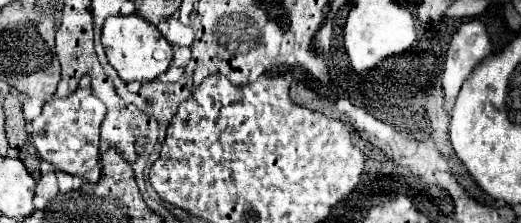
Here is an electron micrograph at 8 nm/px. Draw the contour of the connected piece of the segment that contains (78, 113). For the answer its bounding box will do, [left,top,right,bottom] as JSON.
[32,77,106,183]

